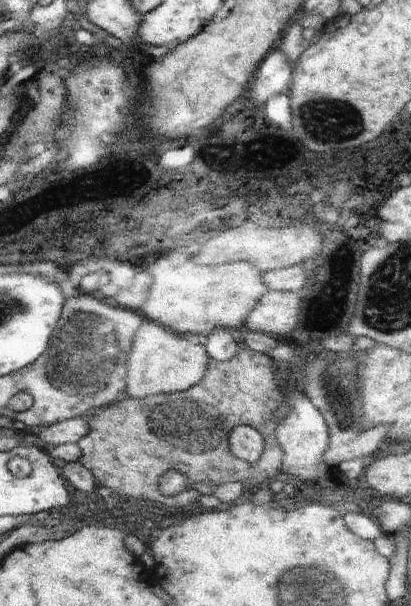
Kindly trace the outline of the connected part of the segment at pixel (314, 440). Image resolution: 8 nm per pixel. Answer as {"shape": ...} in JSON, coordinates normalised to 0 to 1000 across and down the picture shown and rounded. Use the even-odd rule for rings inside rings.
{"shape":[[[710,647],[698,650],[698,662],[710,665],[713,678],[703,686],[693,686],[674,703],[672,723],[691,739],[691,781],[708,781],[727,790],[752,790],[774,794],[798,790],[810,771],[796,767],[786,757],[786,749],[800,731],[800,710],[791,693],[776,677],[742,655],[710,655]]]}

